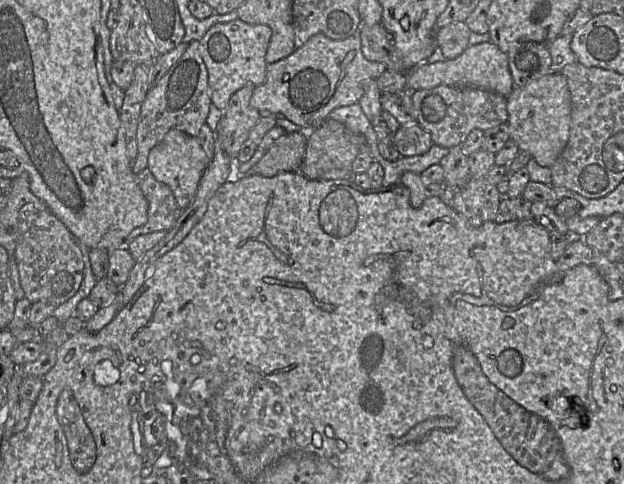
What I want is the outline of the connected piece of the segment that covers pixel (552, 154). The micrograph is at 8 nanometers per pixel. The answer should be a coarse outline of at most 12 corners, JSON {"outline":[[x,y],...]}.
{"outline":[[550,73],[507,97],[510,138],[552,167],[571,130],[567,79]]}

